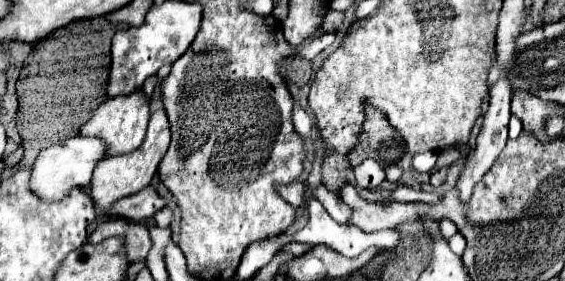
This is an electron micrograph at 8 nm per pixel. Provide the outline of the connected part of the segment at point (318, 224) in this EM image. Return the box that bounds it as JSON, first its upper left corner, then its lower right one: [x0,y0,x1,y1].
[293,196,401,258]

